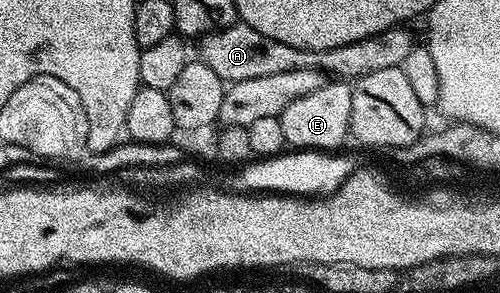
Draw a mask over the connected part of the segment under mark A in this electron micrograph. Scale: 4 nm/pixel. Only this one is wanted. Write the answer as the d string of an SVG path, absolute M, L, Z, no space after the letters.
M238 20L200 39L199 60L207 64L207 68L211 68L211 72L215 72L215 76L219 76L226 84L252 80L254 76L271 76L274 72L291 72L299 68L319 70L337 80L356 80L383 68L401 67L403 60L407 60L407 52L411 52L415 45L409 29L405 24L393 26L381 34L330 50L296 50L291 48L291 44L279 44L279 40L271 40L263 36L263 32L255 32L255 28Z

